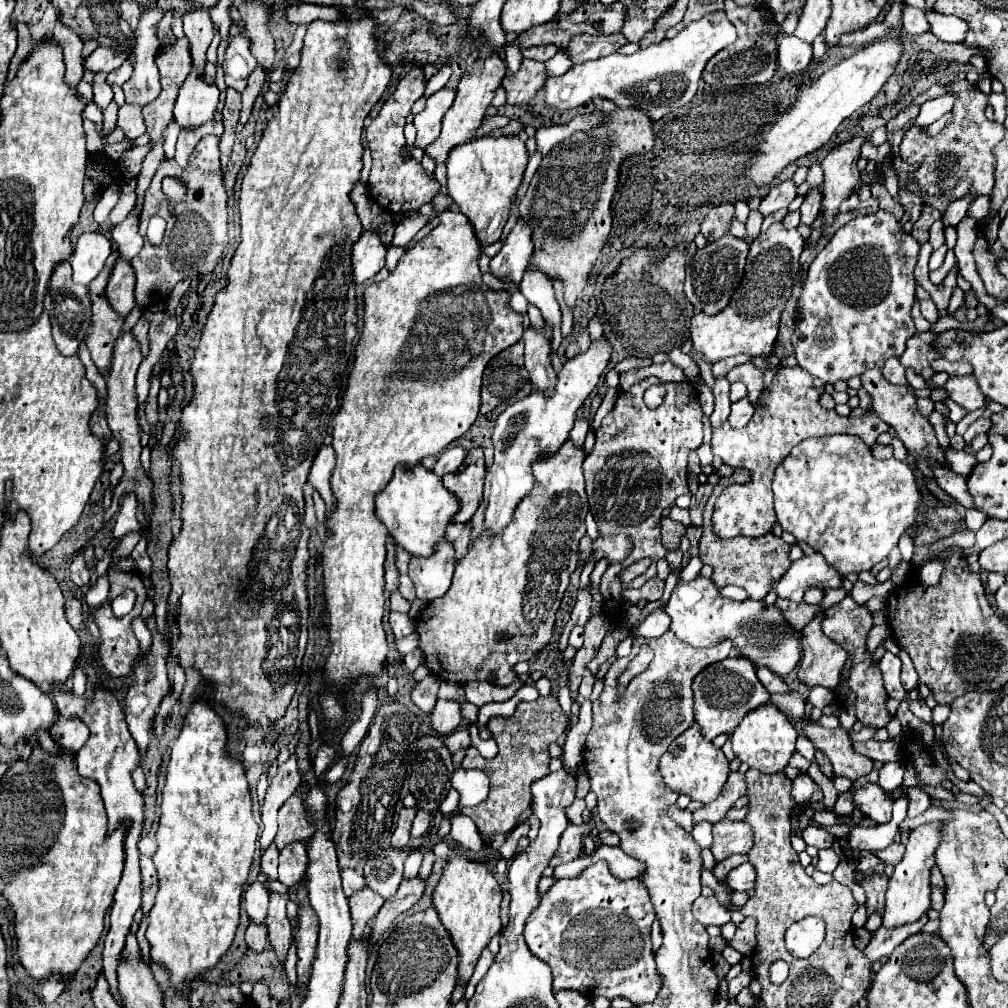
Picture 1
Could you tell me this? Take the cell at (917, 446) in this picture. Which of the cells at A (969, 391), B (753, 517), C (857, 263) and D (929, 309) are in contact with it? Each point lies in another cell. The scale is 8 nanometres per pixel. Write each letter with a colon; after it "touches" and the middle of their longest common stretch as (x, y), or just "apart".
A: apart
B: touches (880, 418)
C: touches (868, 369)
D: apart

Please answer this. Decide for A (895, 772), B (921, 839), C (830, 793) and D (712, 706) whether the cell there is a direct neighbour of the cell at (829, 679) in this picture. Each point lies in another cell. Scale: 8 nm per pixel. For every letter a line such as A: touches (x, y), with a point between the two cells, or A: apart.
A: apart
B: apart
C: apart
D: apart

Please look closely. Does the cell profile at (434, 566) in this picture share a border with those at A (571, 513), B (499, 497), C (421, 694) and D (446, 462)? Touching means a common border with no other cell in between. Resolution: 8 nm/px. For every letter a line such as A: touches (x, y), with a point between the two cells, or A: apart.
A: touches (448, 589)
B: apart
C: apart
D: apart

